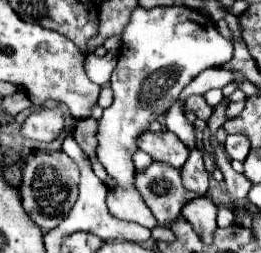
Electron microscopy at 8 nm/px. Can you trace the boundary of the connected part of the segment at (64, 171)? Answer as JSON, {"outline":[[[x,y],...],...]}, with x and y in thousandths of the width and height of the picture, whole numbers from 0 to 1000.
{"outline":[[[134,597],[103,628],[96,692],[80,723],[88,826],[165,913],[195,913],[226,889],[226,866],[241,866],[272,834],[280,802],[295,794],[295,771],[303,771],[295,731],[303,731],[295,652],[249,605]]]}

